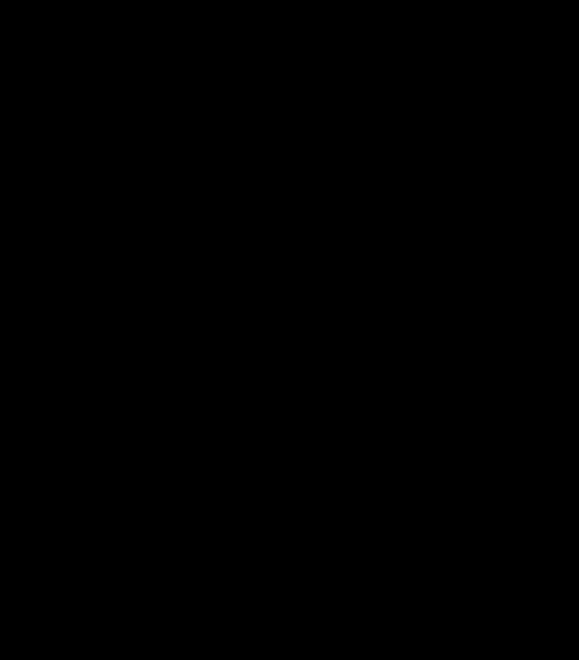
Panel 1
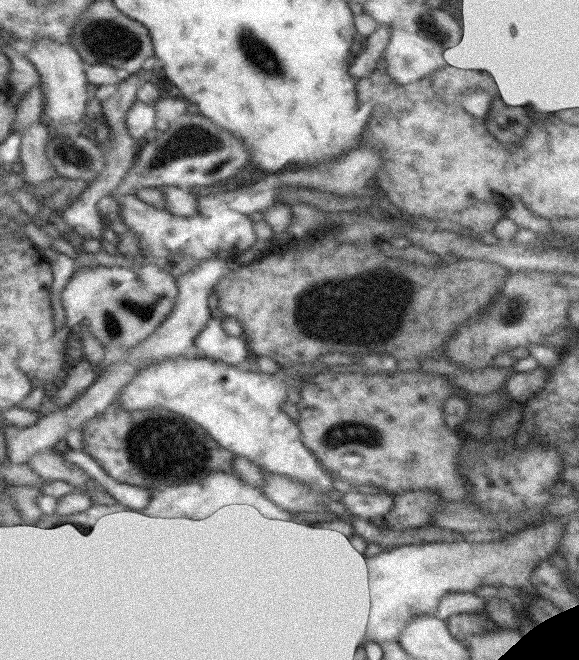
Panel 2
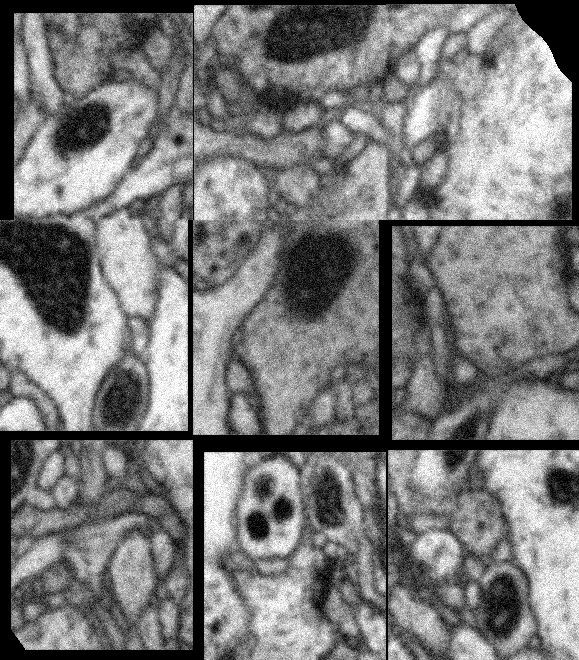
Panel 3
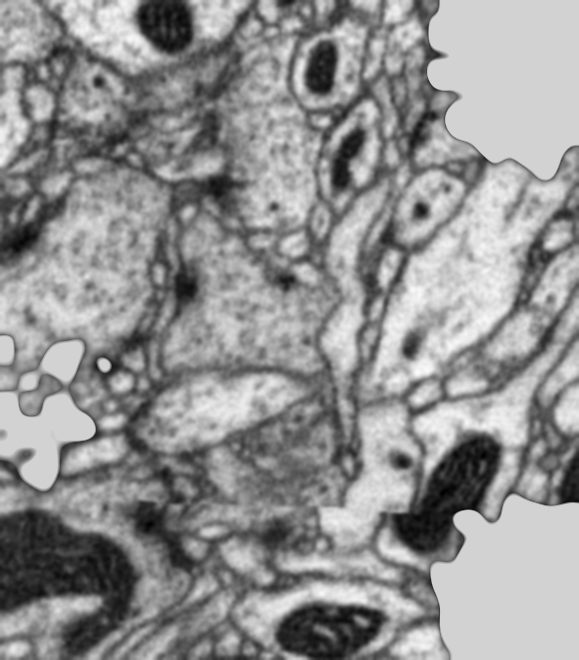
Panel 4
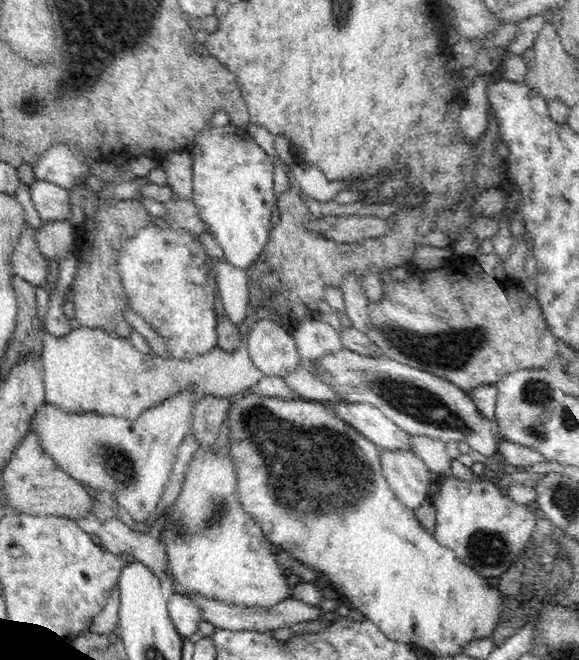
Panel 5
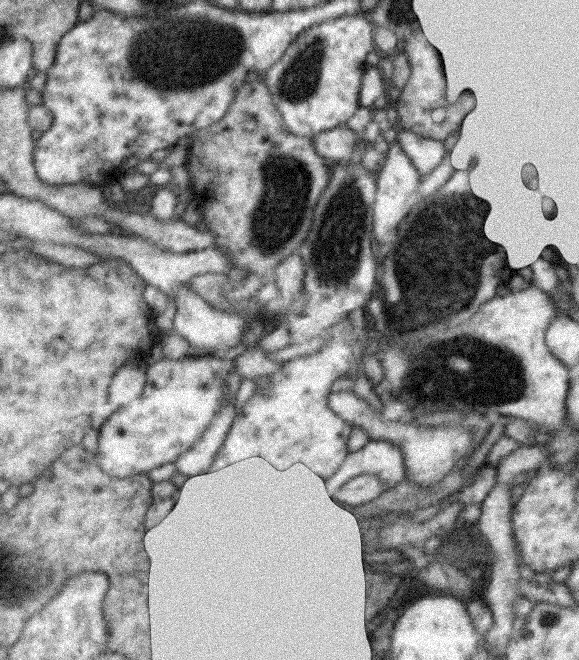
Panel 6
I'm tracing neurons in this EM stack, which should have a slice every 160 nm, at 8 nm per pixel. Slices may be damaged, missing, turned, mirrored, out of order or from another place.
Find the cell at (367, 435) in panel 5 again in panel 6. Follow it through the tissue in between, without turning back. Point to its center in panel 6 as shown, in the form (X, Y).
(398, 187)

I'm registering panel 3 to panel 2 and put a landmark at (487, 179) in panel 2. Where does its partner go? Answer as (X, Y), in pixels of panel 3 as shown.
(485, 209)

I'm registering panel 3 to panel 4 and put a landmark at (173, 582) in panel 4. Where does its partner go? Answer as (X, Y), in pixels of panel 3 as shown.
(215, 70)

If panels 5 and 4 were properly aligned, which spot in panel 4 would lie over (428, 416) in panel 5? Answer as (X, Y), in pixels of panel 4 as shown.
(365, 183)

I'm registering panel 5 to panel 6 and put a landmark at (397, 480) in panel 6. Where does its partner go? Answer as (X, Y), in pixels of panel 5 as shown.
(118, 415)

